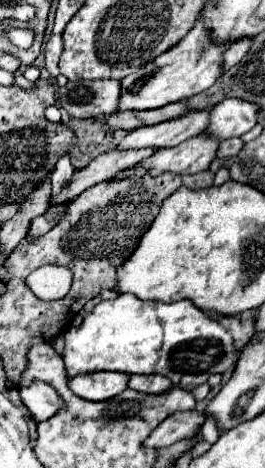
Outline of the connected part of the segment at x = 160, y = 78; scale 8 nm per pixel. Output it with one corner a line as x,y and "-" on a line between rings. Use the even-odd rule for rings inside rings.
199,16
195,26
179,44
175,44
173,48
169,48
169,52
163,52
153,62
137,70
135,76
129,74
121,80
121,102
117,110
161,108
165,104
187,100
189,96
211,88
223,74
223,54
227,52
227,48
229,44
221,44
211,38
209,28
205,28
205,18

